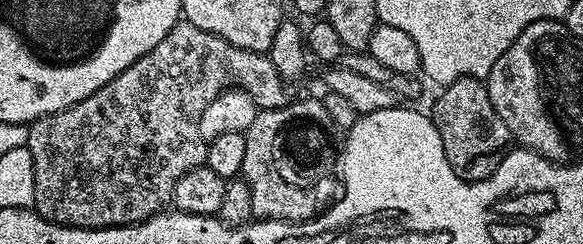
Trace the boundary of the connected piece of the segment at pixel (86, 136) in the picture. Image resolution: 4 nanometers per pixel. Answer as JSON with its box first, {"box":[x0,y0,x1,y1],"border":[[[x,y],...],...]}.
{"box":[27,19,290,228],"border":[[[181,19],[170,30],[170,34],[166,34],[166,38],[162,38],[162,42],[158,42],[158,46],[154,46],[154,50],[142,54],[142,58],[138,58],[138,62],[126,66],[126,70],[122,70],[122,74],[118,74],[118,78],[106,82],[106,86],[102,86],[102,90],[94,90],[94,94],[90,94],[90,98],[82,98],[82,102],[78,102],[66,110],[43,116],[27,125],[27,147],[30,154],[33,155],[34,211],[48,223],[65,224],[67,228],[121,228],[127,224],[141,224],[143,220],[148,220],[151,216],[161,215],[172,204],[172,195],[174,188],[178,186],[178,178],[182,178],[182,174],[186,174],[190,170],[207,165],[208,141],[202,138],[202,130],[199,128],[200,119],[206,106],[210,106],[210,102],[214,102],[214,98],[218,98],[230,88],[239,88],[241,92],[250,94],[250,98],[260,110],[281,108],[290,102],[289,81],[280,77],[274,62],[267,54],[251,52],[234,46],[206,30],[198,30],[198,26],[194,26],[188,20]]]}

